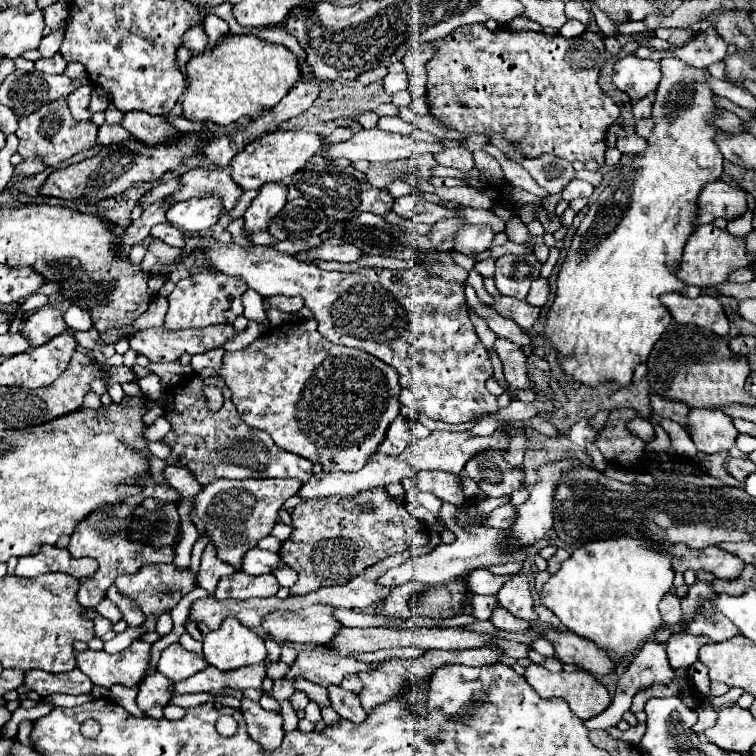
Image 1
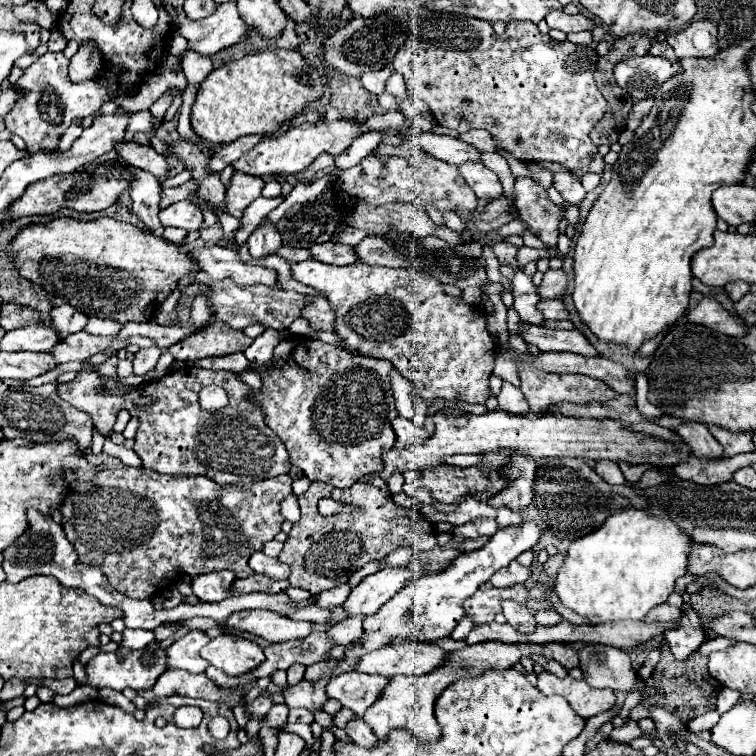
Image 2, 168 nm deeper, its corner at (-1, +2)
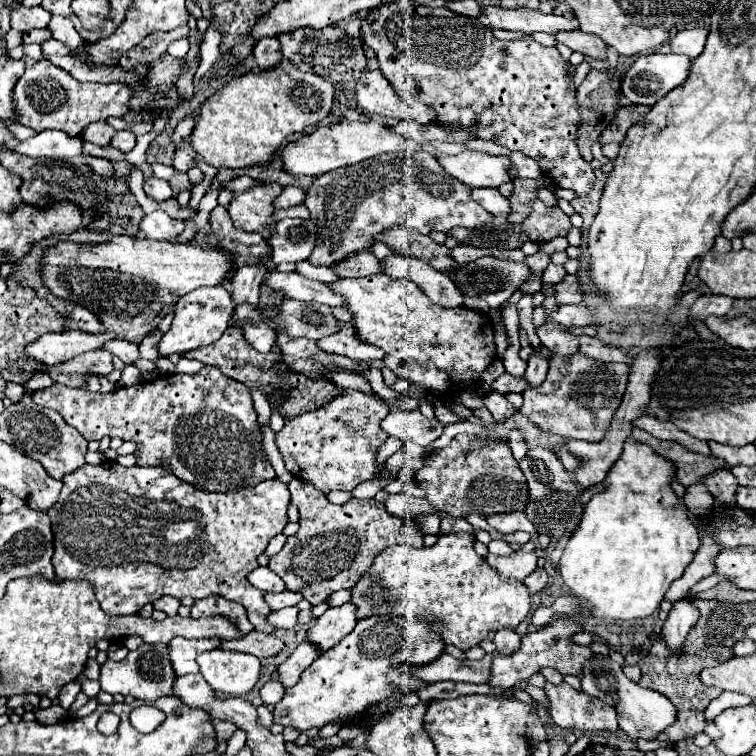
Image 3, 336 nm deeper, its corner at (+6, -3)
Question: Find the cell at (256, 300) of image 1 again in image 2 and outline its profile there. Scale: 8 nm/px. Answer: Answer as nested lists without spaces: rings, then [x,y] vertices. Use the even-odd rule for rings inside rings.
[[[264,328],[264,332],[260,336],[254,338],[254,342],[244,350],[244,356],[258,366],[264,366],[272,360],[272,350],[274,346],[280,342],[280,334],[274,328]]]

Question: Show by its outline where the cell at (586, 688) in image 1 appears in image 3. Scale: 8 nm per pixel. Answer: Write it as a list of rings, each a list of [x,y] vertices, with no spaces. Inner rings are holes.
[[[545,685],[551,701],[551,717],[563,729],[579,731],[611,731],[617,733],[617,713],[597,697],[575,691],[571,685]]]

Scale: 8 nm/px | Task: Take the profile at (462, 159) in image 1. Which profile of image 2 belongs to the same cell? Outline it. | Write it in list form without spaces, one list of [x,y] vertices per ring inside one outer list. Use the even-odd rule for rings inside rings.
[[[468,160],[468,164],[460,164],[458,170],[478,198],[498,198],[502,194],[498,176],[490,168],[486,168],[482,162]]]

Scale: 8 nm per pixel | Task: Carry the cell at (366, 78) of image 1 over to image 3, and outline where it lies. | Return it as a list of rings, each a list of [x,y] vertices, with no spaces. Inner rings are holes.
[[[379,69],[361,73],[357,81],[357,103],[367,113],[377,113],[395,119],[415,119],[423,125],[433,123],[437,115],[433,113],[431,105],[425,105],[419,99],[401,99],[397,97],[395,89],[383,77]]]

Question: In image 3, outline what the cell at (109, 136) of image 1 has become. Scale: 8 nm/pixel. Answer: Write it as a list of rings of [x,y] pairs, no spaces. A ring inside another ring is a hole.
[[[157,177],[147,179],[145,185],[143,185],[143,189],[145,189],[147,197],[151,197],[151,199],[155,199],[155,201],[167,201],[167,199],[171,197],[171,187],[169,187],[169,183],[163,181],[163,179],[157,179]]]

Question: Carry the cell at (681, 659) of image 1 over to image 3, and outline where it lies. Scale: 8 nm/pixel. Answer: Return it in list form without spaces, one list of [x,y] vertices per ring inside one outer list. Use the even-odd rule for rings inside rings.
[[[681,599],[673,603],[663,623],[663,639],[673,653],[681,653],[683,641],[691,631],[691,627],[697,623],[697,619],[699,619],[699,609],[691,601]]]

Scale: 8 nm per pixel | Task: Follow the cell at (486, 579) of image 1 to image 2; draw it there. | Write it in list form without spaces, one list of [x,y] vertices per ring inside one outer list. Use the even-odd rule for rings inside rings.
[[[512,560],[510,566],[500,568],[492,578],[490,584],[496,588],[508,588],[508,586],[516,586],[516,584],[524,584],[530,576],[530,568],[520,566],[516,560]]]

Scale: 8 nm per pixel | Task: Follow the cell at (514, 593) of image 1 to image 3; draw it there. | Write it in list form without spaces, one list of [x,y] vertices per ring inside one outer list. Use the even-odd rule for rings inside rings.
[[[503,627],[503,629],[499,629],[499,631],[495,633],[493,641],[495,641],[495,647],[497,647],[497,649],[495,649],[497,655],[511,655],[511,653],[515,653],[515,651],[519,649],[521,637],[517,635],[515,629]]]

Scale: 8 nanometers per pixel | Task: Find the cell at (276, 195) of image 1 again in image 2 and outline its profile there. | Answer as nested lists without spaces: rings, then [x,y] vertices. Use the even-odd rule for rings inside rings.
[[[264,218],[262,224],[248,238],[248,248],[254,258],[276,252],[276,248],[280,244],[282,244],[282,240],[280,240],[280,234],[276,232],[276,224],[272,224],[268,218]]]

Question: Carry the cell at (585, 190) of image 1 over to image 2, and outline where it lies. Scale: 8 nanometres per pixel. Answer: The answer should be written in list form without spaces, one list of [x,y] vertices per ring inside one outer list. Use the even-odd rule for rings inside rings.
[[[570,171],[554,173],[553,186],[570,204],[580,204],[586,196],[582,182],[574,174],[570,174]]]

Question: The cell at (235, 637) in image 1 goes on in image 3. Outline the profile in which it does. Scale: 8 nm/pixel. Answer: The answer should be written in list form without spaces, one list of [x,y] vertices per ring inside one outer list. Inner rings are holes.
[[[225,649],[205,651],[197,657],[197,663],[211,689],[231,697],[243,697],[249,693],[261,671],[261,661],[257,657]]]

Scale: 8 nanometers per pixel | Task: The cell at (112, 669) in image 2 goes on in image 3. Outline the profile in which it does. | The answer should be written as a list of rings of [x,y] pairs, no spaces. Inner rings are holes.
[[[143,643],[139,649],[131,651],[123,661],[107,661],[101,667],[101,689],[115,695],[131,695],[141,701],[155,701],[159,697],[173,697],[173,663],[169,661],[169,647],[165,643]]]

